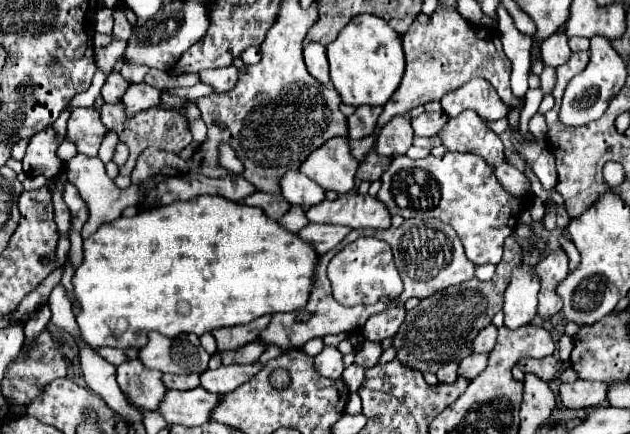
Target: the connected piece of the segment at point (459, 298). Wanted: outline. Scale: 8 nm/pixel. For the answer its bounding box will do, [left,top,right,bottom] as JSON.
[394,236,522,372]

